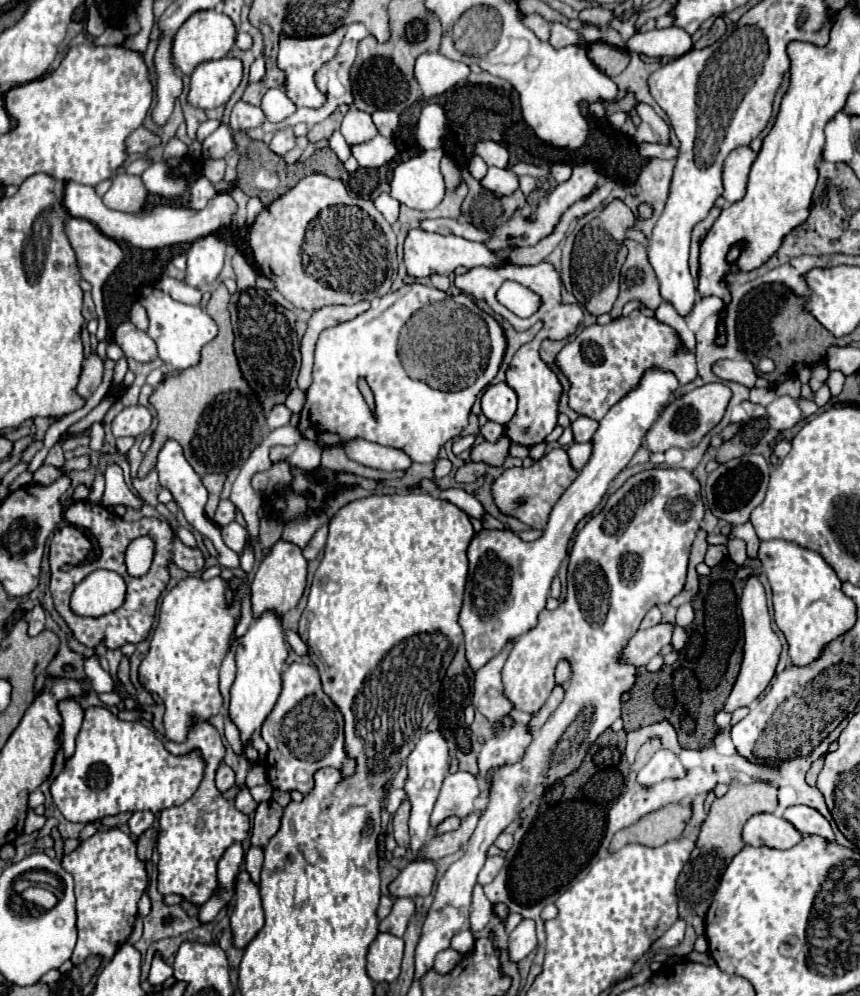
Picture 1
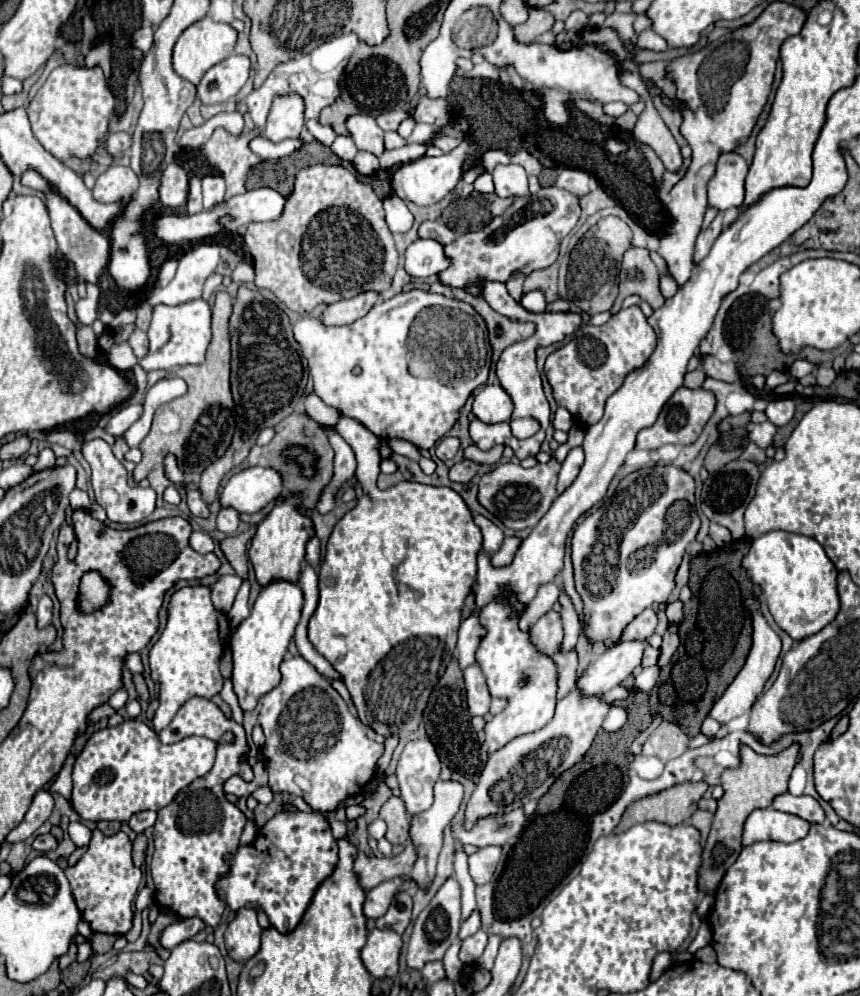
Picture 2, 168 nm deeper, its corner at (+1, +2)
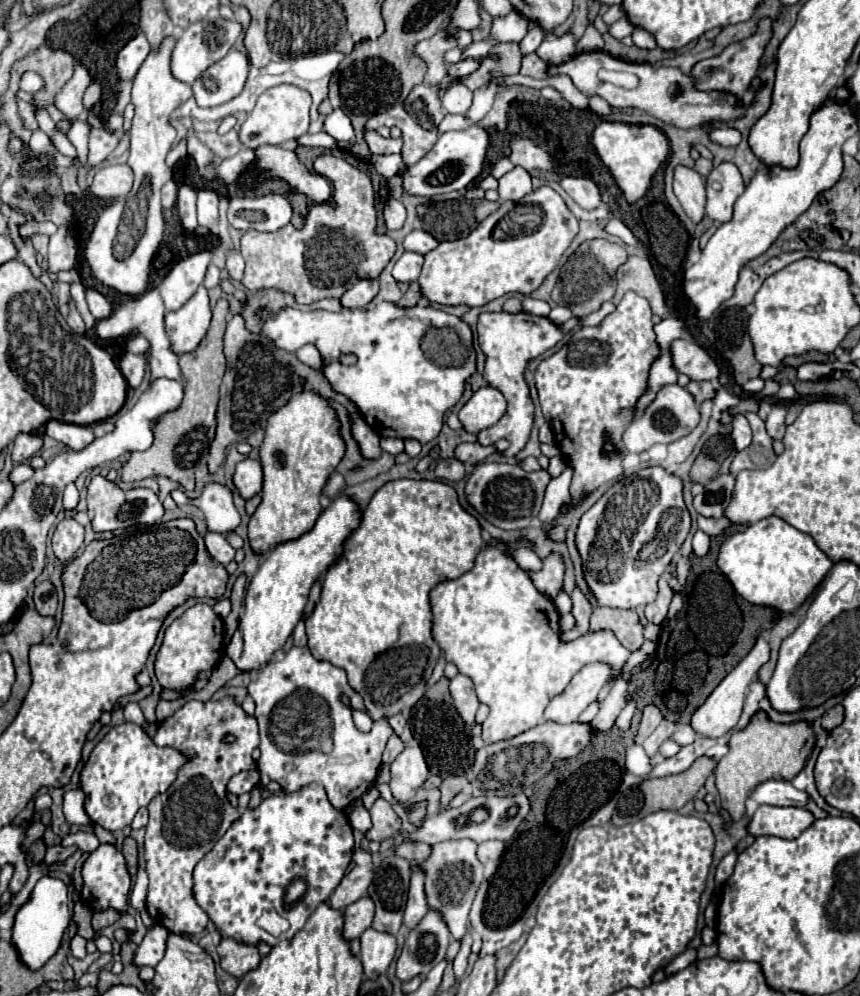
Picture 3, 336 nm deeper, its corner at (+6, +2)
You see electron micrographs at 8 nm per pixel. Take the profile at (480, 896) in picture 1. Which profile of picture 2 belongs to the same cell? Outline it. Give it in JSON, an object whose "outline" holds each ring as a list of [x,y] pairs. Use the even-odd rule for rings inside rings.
{"outline":[[[473,912],[471,916],[469,916],[469,920],[465,920],[463,924],[461,924],[461,932],[459,932],[459,940],[465,940],[465,938],[469,938],[469,936],[473,936],[477,930],[481,928],[481,920],[479,920],[479,912]]]}

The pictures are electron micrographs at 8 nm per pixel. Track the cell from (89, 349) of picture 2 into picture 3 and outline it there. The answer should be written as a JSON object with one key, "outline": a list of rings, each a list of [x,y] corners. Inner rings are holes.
{"outline":[[[70,300],[70,314],[68,314],[68,326],[70,326],[70,330],[72,332],[76,332],[76,334],[84,334],[86,332],[86,328],[84,328],[84,322],[82,322],[82,316],[76,312],[76,308],[74,308],[74,304],[72,304],[72,300]]]}

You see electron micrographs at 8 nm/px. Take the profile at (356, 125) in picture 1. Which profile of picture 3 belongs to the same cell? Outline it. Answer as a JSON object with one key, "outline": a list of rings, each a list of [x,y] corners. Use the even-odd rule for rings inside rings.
{"outline":[[[364,130],[364,140],[368,142],[368,148],[372,154],[392,154],[402,150],[402,138],[382,138],[376,130]]]}

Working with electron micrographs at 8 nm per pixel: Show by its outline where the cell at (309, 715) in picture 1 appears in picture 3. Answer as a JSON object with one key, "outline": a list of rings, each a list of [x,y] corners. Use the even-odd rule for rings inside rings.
{"outline":[[[298,646],[286,652],[286,658],[282,662],[268,662],[264,668],[260,668],[260,672],[252,676],[250,696],[256,702],[256,720],[260,726],[262,756],[258,760],[258,772],[262,778],[262,786],[268,786],[268,782],[276,780],[284,792],[292,794],[316,782],[326,788],[330,804],[336,810],[344,810],[374,784],[382,762],[382,752],[388,738],[392,736],[392,730],[386,720],[378,720],[376,728],[372,728],[368,734],[358,732],[358,728],[352,722],[350,710],[340,700],[342,692],[348,692],[350,698],[360,698],[348,686],[344,670],[332,666],[330,662],[314,658],[308,648],[298,648]]]}

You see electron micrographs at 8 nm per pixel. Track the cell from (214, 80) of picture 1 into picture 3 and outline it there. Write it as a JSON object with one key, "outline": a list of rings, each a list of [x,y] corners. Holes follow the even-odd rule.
{"outline":[[[230,50],[228,56],[212,64],[192,84],[198,106],[210,108],[224,104],[242,92],[248,74],[248,58],[242,52]]]}

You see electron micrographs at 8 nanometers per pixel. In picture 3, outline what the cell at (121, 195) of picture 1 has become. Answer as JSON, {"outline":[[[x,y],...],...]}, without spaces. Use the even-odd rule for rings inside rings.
{"outline":[[[110,164],[104,168],[98,168],[94,174],[92,184],[88,186],[88,192],[96,198],[122,198],[132,188],[132,170],[124,164]]]}

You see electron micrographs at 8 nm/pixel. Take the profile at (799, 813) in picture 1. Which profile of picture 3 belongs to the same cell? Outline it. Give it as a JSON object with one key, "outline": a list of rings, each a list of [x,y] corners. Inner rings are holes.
{"outline":[[[768,780],[756,786],[756,790],[750,794],[746,801],[746,813],[751,817],[760,804],[770,804],[770,806],[796,806],[796,808],[806,808],[808,804],[808,794],[796,790],[790,782],[786,780]]]}

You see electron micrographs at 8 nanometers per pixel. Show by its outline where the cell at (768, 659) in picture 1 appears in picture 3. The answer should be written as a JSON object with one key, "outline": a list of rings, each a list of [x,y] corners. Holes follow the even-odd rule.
{"outline":[[[758,636],[754,648],[748,652],[748,656],[714,688],[714,692],[708,696],[708,700],[694,712],[692,716],[692,726],[698,734],[702,736],[708,736],[708,738],[718,738],[722,734],[726,734],[728,730],[732,730],[742,714],[742,706],[744,706],[744,700],[746,700],[746,692],[748,692],[748,686],[750,686],[750,680],[754,680],[754,676],[758,674],[758,670],[770,660],[770,646],[768,642]]]}

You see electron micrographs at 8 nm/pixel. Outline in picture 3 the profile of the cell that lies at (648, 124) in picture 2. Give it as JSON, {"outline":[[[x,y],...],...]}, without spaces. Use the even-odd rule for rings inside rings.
{"outline":[[[678,164],[672,186],[684,212],[692,218],[692,222],[700,222],[704,216],[704,204],[706,204],[706,188],[704,188],[702,176],[692,168]]]}

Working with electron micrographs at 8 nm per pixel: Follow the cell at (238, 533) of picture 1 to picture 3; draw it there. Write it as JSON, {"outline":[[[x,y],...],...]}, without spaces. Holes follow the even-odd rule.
{"outline":[[[210,482],[204,486],[200,498],[190,502],[204,512],[210,532],[230,532],[240,524],[240,514],[232,502],[232,492],[226,486]]]}

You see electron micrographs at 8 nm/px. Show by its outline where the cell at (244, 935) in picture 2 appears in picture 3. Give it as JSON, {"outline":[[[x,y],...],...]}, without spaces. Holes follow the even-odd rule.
{"outline":[[[222,938],[222,942],[218,944],[218,954],[220,966],[236,978],[244,976],[260,962],[260,952],[254,944],[242,944],[240,940],[234,938]]]}

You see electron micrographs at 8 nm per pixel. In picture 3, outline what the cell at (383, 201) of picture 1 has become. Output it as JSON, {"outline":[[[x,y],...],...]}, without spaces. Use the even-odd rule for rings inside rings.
{"outline":[[[390,198],[384,206],[384,220],[386,220],[386,226],[388,230],[400,230],[406,222],[406,208],[400,200],[396,198]]]}

